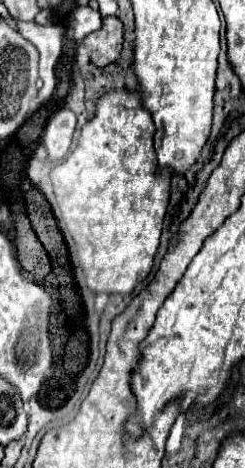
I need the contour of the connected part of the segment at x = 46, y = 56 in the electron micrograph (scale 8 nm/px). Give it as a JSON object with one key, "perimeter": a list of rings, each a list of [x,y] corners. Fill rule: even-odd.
{"perimeter":[[[17,22],[19,26],[19,34],[23,38],[27,38],[41,54],[39,60],[39,78],[45,82],[51,82],[53,90],[55,90],[55,64],[61,56],[61,48],[63,48],[63,34],[65,28],[59,24],[47,24],[41,26],[37,22]]]}

